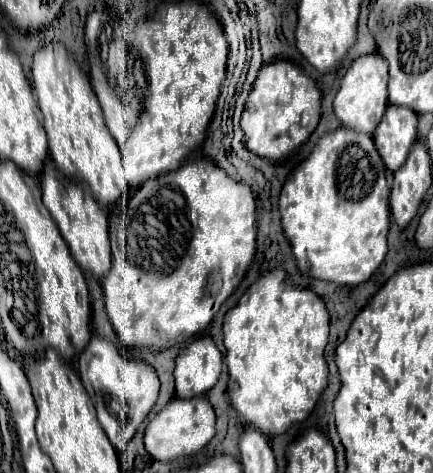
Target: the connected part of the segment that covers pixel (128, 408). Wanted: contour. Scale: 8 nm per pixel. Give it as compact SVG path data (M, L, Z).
M92 330L90 344L78 358L78 372L84 388L88 390L98 410L100 424L104 426L114 448L122 452L158 398L160 382L156 370L144 360L126 360L116 348L116 344Z

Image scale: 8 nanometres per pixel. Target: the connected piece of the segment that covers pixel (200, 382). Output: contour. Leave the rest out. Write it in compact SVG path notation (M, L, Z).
M212 336L190 342L178 356L174 368L176 396L192 398L206 394L218 380L222 370L222 354Z

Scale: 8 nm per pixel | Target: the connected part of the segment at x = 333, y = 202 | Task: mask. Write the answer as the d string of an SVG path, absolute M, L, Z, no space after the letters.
M348 128L326 132L310 156L286 178L278 210L298 268L318 280L356 286L382 264L388 246L390 188L374 140Z

